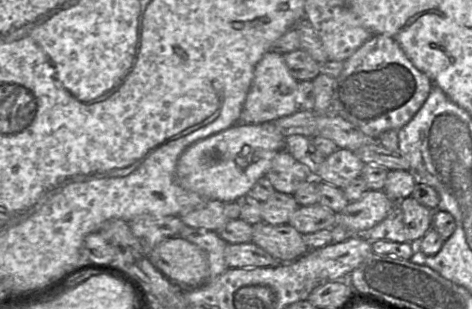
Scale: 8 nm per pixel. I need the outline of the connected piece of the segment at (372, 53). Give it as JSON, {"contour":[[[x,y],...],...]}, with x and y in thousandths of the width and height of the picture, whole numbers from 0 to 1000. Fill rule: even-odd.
{"contour":[[[788,113],[727,201],[727,227],[710,252],[697,366],[725,379],[788,447],[860,405],[896,343],[917,282],[913,256],[820,113]]]}

